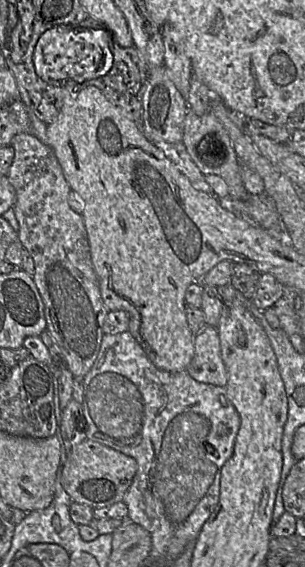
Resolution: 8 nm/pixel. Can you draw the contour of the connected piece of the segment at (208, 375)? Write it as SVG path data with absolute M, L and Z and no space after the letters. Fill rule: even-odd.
M206 325L195 333L194 355L185 372L196 381L225 386L228 373L222 359L216 326Z

